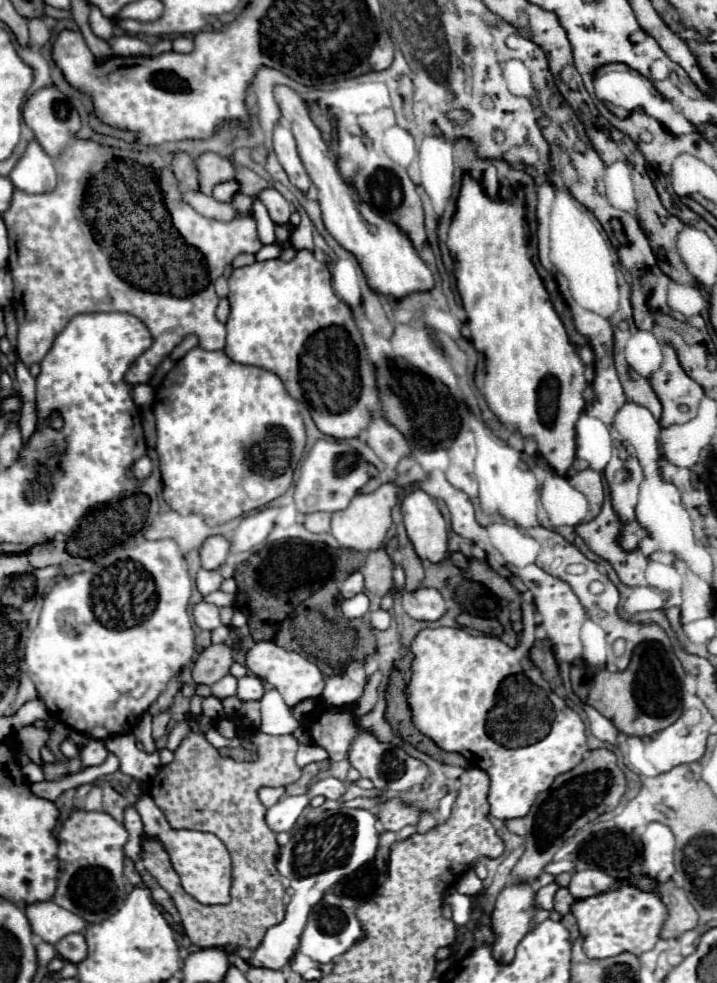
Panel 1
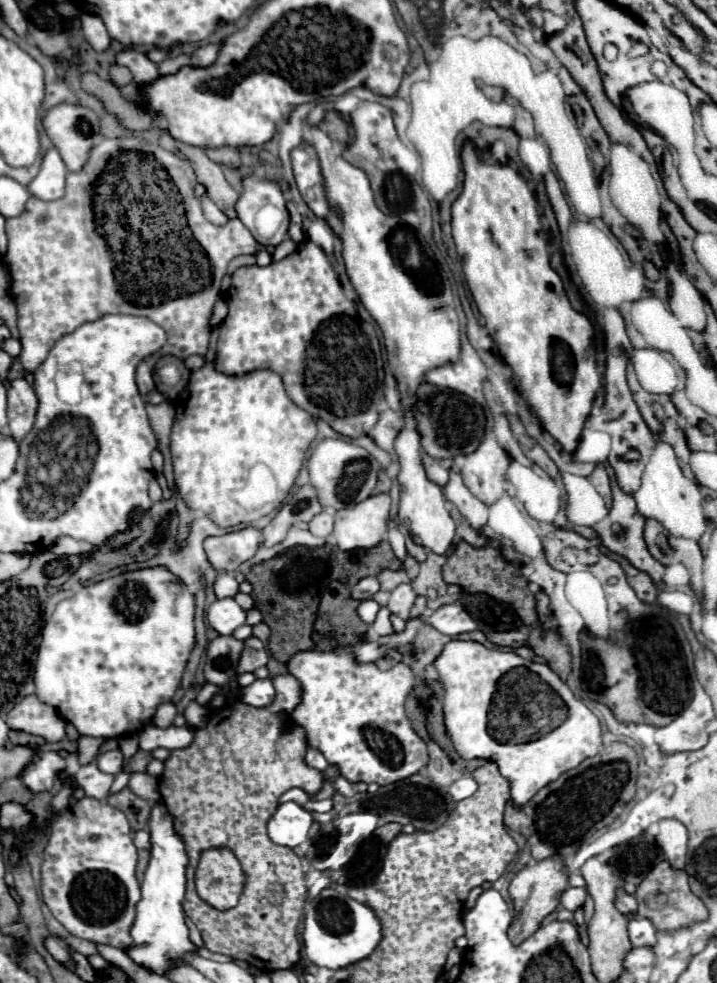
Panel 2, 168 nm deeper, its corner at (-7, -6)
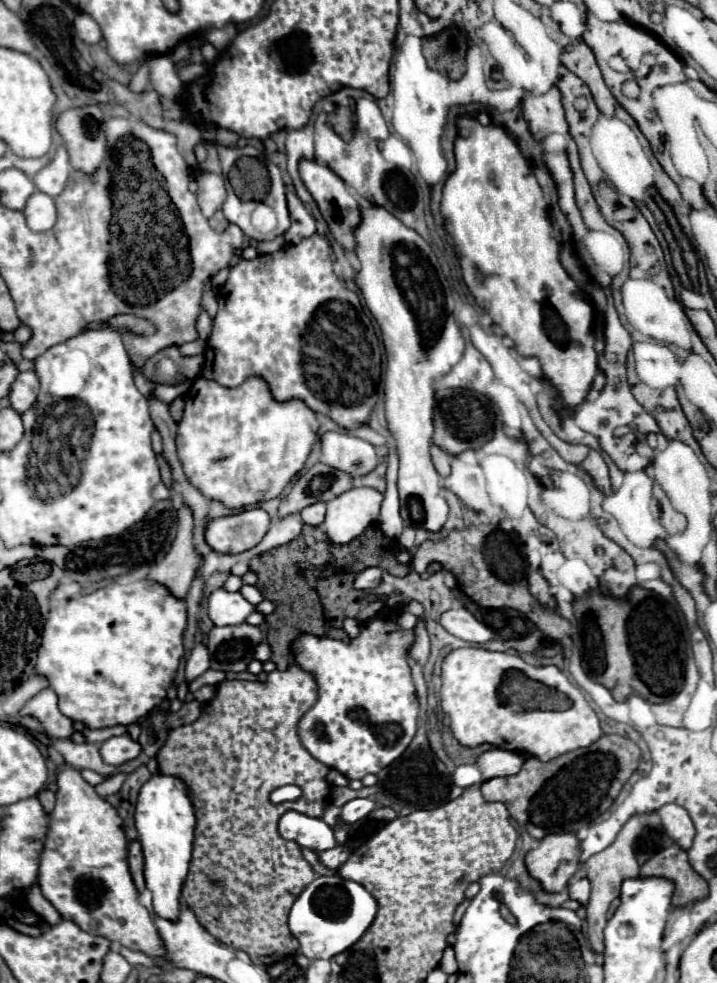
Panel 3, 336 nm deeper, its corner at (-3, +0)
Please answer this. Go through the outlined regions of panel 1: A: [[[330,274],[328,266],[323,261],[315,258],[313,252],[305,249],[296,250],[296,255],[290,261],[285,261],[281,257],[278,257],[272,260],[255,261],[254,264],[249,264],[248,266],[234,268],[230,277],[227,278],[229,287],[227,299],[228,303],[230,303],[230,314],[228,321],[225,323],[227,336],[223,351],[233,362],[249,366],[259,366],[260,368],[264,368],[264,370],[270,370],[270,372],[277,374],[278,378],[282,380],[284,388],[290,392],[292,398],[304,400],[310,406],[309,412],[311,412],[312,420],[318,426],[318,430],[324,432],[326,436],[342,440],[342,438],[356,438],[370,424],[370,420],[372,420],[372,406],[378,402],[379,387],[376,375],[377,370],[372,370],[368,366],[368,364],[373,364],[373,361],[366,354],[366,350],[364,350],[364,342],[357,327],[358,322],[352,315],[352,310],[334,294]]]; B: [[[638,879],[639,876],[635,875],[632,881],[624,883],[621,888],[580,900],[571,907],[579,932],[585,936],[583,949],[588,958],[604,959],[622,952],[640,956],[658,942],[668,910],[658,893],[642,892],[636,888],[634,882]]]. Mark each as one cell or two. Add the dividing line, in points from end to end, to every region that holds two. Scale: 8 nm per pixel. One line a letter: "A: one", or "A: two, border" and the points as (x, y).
A: one
B: one

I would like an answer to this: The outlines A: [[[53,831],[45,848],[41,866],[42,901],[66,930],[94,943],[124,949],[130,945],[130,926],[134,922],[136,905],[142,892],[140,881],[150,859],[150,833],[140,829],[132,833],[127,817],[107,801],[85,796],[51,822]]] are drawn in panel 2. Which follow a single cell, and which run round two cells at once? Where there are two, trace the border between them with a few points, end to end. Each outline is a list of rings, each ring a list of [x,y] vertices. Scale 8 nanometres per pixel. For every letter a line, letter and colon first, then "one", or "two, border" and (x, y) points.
A: two, border (133, 834), (133, 843), (137, 852), (135, 876), (139, 881)

